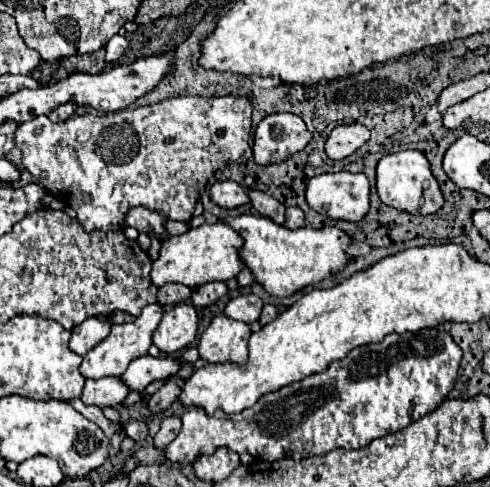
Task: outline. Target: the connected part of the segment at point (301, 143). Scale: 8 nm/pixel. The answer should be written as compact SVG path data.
M268 114L254 132L254 160L262 166L286 160L298 154L312 140L304 120L296 114Z

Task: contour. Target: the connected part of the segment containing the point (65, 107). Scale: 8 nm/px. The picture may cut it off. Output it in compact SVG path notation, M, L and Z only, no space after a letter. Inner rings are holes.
M67 102L66 104L63 104L53 110L48 117L50 120L54 123L62 122L68 118L68 116L72 116L75 114L76 109L78 108L78 105L73 102ZM58 114L58 116L56 116Z

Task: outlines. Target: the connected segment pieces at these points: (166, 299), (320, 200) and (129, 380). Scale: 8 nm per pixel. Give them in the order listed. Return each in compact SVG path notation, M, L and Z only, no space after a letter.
M164 284L158 290L158 302L166 308L178 304L178 302L186 302L192 294L192 288L178 288L176 284Z
M336 172L336 174L318 174L306 182L306 202L312 210L330 216L334 220L350 220L358 222L366 216L370 206L370 186L364 174L352 172Z
M192 346L188 348L180 358L152 358L152 356L140 356L136 360L130 362L128 370L122 374L122 382L130 388L130 390L144 390L150 382L154 380L166 380L168 376L172 376L174 372L178 372L178 368L186 362L196 362L198 360L198 348Z

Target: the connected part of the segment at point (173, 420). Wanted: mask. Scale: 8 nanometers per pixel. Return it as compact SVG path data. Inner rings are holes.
M168 416L168 418L164 418L164 420L162 420L162 426L160 426L160 430L158 430L158 434L154 436L154 446L156 446L158 450L166 448L166 446L178 436L180 426L182 426L182 422L180 422L178 416Z

